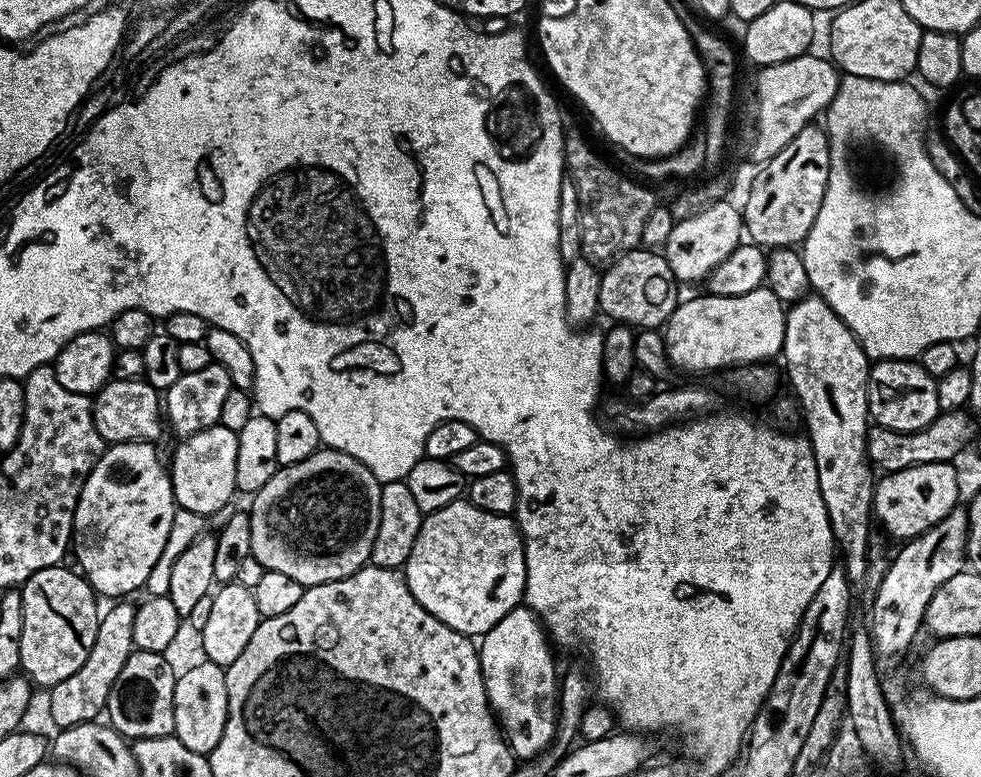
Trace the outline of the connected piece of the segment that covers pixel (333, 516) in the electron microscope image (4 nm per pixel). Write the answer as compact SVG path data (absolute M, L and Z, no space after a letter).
M329 447L310 454L310 458L302 462L294 462L294 466L277 468L274 478L251 497L248 517L252 556L258 558L267 571L287 574L305 589L354 574L372 558L374 534L378 534L381 487L380 480L374 478L358 458L350 458L350 454Z

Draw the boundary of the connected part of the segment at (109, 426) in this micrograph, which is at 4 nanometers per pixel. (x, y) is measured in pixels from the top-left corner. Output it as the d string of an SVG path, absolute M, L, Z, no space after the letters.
M112 378L97 392L92 401L94 430L104 439L105 445L122 442L159 441L160 431L165 431L166 420L162 415L162 396L144 378L118 380Z

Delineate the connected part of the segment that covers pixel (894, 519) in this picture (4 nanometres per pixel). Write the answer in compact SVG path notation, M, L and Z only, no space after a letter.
M920 464L881 475L875 481L876 493L872 499L875 519L885 528L889 537L907 542L915 536L921 536L926 530L946 518L957 507L960 496L960 484L956 481L956 464Z

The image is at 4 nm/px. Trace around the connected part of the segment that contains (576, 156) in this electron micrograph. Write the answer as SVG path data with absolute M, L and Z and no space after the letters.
M565 115L564 122L564 167L572 184L578 190L580 225L582 226L582 252L593 262L611 262L631 248L641 247L642 230L646 218L654 210L658 197L639 179L631 180L616 168L611 168L580 133L576 120Z

